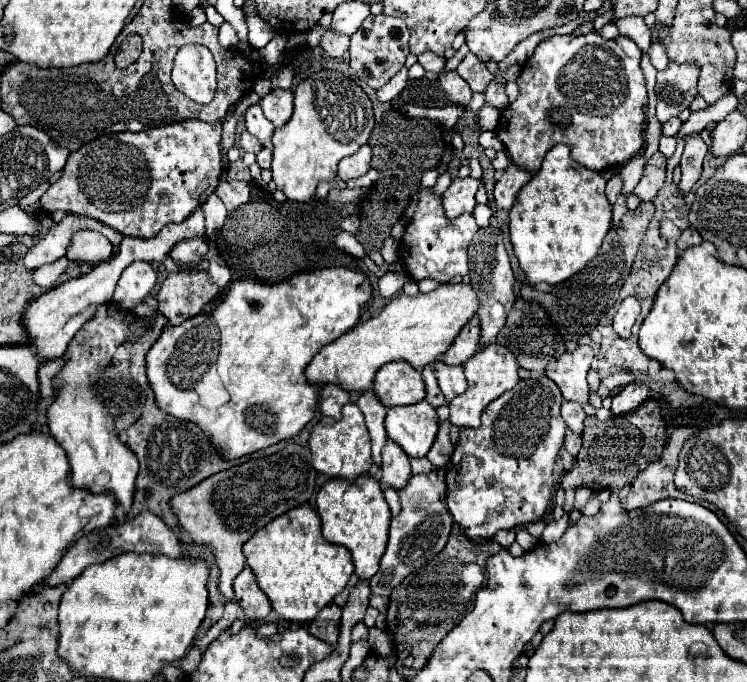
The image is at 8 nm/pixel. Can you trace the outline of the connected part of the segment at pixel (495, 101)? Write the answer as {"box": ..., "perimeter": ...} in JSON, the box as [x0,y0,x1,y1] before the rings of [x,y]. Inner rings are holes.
{"box":[485,82,509,108],"perimeter":[[[491,82],[485,90],[485,102],[493,104],[495,108],[505,108],[509,104],[507,94],[505,94],[505,82]]]}

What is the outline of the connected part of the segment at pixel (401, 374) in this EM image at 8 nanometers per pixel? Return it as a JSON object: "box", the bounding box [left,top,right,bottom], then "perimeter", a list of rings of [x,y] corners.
{"box":[373,360,425,408],"perimeter":[[[403,360],[385,364],[375,376],[373,390],[387,408],[417,404],[425,398],[425,382],[421,372]]]}

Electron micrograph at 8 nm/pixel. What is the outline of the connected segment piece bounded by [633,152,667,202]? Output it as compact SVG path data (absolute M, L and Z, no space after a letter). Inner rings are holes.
M655 152L649 158L639 184L633 188L633 194L643 202L653 200L665 182L665 168L667 168L667 158L661 152Z

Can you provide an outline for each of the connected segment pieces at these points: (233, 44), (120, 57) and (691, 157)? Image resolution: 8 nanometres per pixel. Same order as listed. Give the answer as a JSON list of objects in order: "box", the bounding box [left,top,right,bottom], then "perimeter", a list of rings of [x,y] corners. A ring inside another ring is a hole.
[{"box":[219,24,239,48],"perimeter":[[[223,24],[223,26],[219,28],[219,42],[221,42],[221,46],[225,46],[225,48],[237,48],[237,46],[239,46],[237,32],[233,30],[231,24]]]},{"box":[115,34,141,68],"perimeter":[[[135,34],[127,36],[127,38],[119,44],[117,54],[115,54],[115,64],[117,64],[117,68],[125,68],[125,64],[135,62],[135,58],[139,58],[139,52],[141,52],[141,40],[139,40],[139,36],[135,36]]]},{"box":[679,134,709,192],"perimeter":[[[689,134],[685,140],[687,144],[683,150],[683,158],[681,158],[681,170],[683,170],[681,184],[679,184],[681,192],[691,190],[691,186],[699,180],[703,158],[707,156],[707,150],[709,150],[699,134]]]}]

